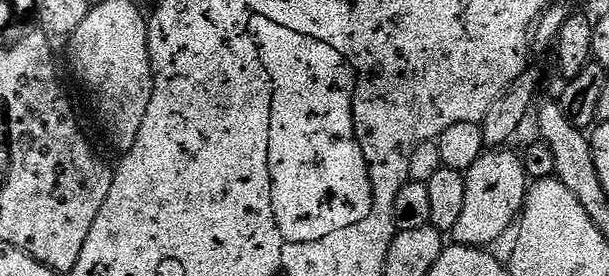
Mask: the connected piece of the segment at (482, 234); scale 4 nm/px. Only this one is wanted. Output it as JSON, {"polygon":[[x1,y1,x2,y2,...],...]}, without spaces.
{"polygon":[[491,149,488,150,484,155,481,156,474,165,469,168,465,173,465,205,461,208,461,217,457,220,457,225,454,229,449,232,450,238,452,239,458,246,460,247,481,247,486,248,487,243,495,243,499,238,502,237,503,234,506,233,507,230,514,228,516,226,517,220,520,218,521,212,523,210,523,202,527,200,527,189,529,186,529,178,527,179,527,171,523,168,523,163,518,159,517,156,511,152,511,149]]}

